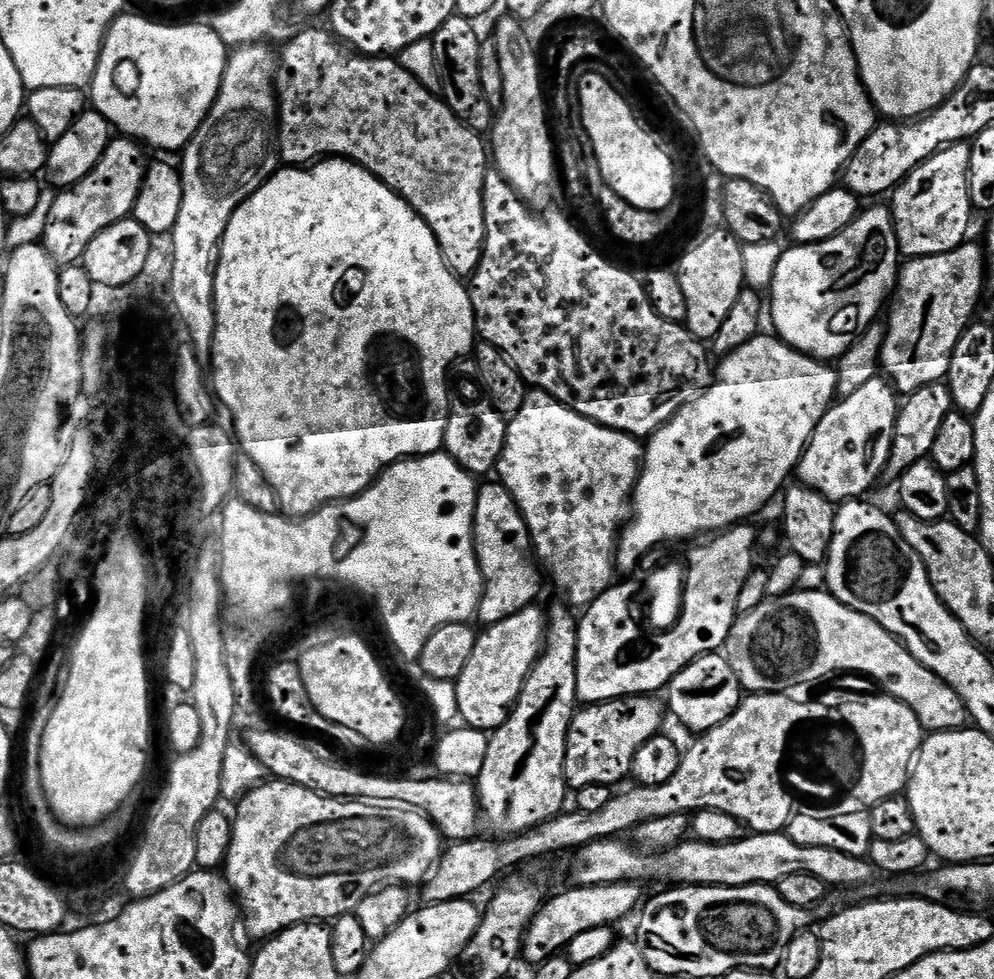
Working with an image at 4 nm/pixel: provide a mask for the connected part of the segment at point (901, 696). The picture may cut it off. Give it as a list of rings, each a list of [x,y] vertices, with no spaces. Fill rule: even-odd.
[[[797,590],[795,592],[788,592],[785,596],[774,596],[763,600],[758,606],[754,606],[754,610],[737,615],[734,626],[728,635],[728,641],[724,643],[722,652],[723,655],[728,657],[728,661],[734,670],[734,674],[738,674],[738,682],[740,683],[741,689],[748,694],[784,690],[787,689],[784,688],[787,684],[808,684],[811,680],[820,680],[823,676],[834,675],[835,672],[861,672],[862,675],[869,676],[872,680],[877,680],[877,682],[884,687],[881,689],[883,689],[887,695],[892,696],[895,700],[900,700],[906,706],[910,706],[910,710],[914,710],[914,714],[918,714],[918,722],[924,727],[925,733],[953,732],[956,728],[965,727],[970,720],[966,706],[962,702],[962,698],[958,698],[958,694],[954,694],[954,690],[950,686],[946,686],[946,682],[942,682],[938,678],[938,674],[934,674],[926,666],[922,666],[922,662],[918,662],[918,658],[911,656],[907,648],[905,648],[895,636],[891,636],[891,634],[889,634],[882,626],[878,626],[878,622],[874,622],[866,614],[862,614],[858,610],[854,610],[842,602],[838,602],[836,597],[827,590]]]

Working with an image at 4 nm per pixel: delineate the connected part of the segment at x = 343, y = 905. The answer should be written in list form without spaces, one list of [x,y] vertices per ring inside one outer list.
[[[272,778],[241,796],[235,808],[232,841],[222,872],[238,897],[252,938],[271,938],[295,924],[331,922],[338,916],[355,913],[358,902],[381,886],[423,885],[440,860],[442,835],[439,828],[425,812],[397,800],[387,806],[366,800],[338,800]]]

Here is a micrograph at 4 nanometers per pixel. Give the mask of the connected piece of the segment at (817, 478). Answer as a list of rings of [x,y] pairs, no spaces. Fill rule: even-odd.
[[[877,378],[866,382],[855,394],[837,399],[827,414],[818,422],[810,442],[804,447],[804,453],[798,465],[799,483],[815,489],[826,499],[833,502],[847,502],[867,497],[867,492],[876,484],[876,479],[885,475],[888,459],[892,453],[896,415],[900,413],[898,393],[887,379]]]

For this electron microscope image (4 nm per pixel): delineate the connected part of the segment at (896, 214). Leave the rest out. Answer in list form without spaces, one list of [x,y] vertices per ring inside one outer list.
[[[968,142],[949,144],[947,148],[933,154],[926,162],[914,169],[891,193],[890,207],[901,257],[946,254],[969,239],[968,227],[972,224],[972,199],[970,198],[970,154],[972,145]]]

